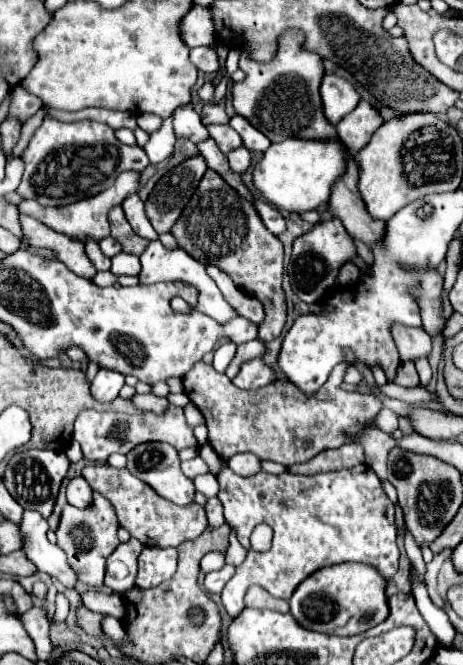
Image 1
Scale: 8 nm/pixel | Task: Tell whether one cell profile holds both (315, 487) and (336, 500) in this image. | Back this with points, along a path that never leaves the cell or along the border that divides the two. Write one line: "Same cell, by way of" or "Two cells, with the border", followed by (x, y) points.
Same cell, by way of (326, 494)

